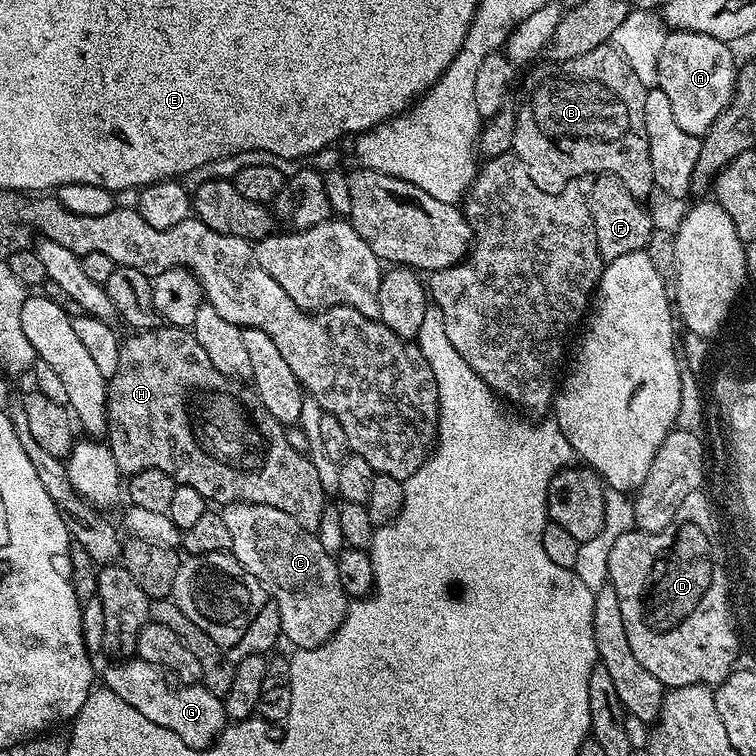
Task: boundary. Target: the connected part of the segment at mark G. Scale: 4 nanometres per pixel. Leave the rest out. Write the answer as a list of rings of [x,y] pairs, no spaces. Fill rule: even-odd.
[[[152,680],[140,692],[139,709],[150,722],[158,722],[166,730],[178,734],[191,748],[210,748],[220,739],[220,733],[229,723],[224,713],[224,701],[214,695],[203,683],[180,684],[171,688],[164,680]]]

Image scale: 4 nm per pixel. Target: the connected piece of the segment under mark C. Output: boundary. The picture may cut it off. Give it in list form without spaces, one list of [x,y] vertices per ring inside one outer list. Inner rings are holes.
[[[226,504],[223,505],[222,515],[230,530],[232,555],[250,574],[254,574],[254,578],[264,583],[269,594],[276,599],[283,639],[296,644],[292,646],[297,649],[317,648],[319,644],[327,642],[336,633],[338,626],[342,626],[350,598],[342,590],[342,582],[338,582],[334,557],[322,550],[317,533],[308,532],[298,521],[290,518],[290,514],[265,504]]]

